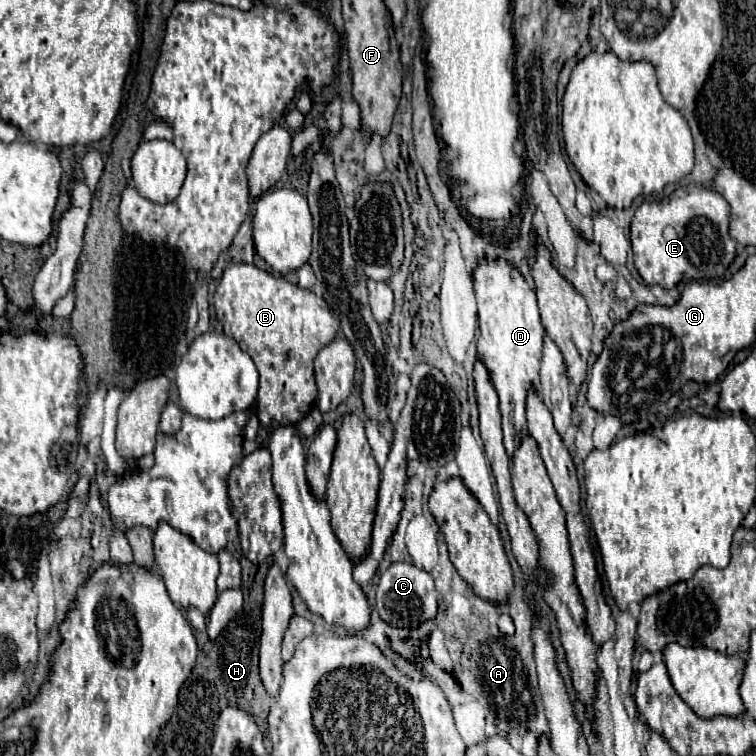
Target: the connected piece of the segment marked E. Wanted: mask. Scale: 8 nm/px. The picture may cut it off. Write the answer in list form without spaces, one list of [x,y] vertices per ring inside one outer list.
[[[705,186],[679,188],[677,192],[671,194],[669,200],[641,204],[631,222],[631,244],[637,272],[649,286],[659,284],[663,288],[675,288],[684,277],[687,280],[703,280],[703,282],[721,278],[733,264],[737,254],[737,242],[729,234],[729,218],[731,206],[727,206],[725,198],[719,192]]]

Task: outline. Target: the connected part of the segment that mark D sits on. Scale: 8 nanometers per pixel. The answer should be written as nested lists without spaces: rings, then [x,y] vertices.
[[[505,260],[481,262],[473,274],[475,296],[479,304],[479,340],[477,356],[487,372],[491,374],[491,384],[499,394],[503,444],[513,458],[519,442],[529,436],[527,432],[527,394],[539,390],[539,358],[543,356],[543,324],[539,318],[537,298],[533,288],[525,278]]]

